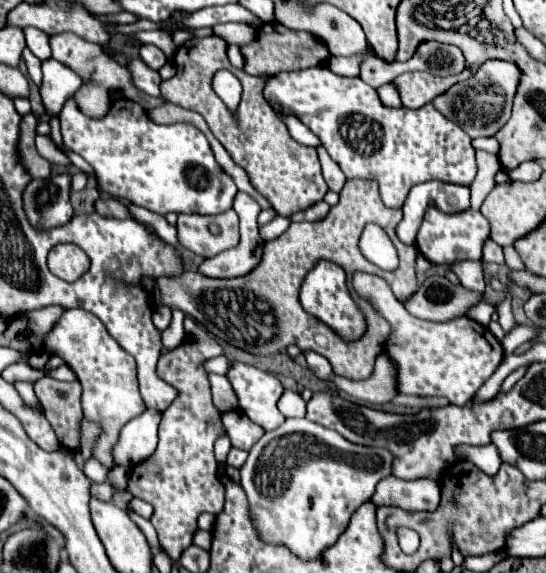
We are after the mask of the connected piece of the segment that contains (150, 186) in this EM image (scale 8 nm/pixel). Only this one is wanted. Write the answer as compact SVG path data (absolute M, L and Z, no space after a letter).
M69 97L59 117L61 117L61 131L63 131L63 147L67 151L81 155L95 169L99 183L105 191L119 197L127 197L135 205L145 207L159 215L167 215L167 213L215 215L231 209L237 187L233 179L221 171L205 135L197 127L187 123L157 125L147 117L147 111L139 103L129 99L113 101L107 115L99 119L91 119L77 107L75 99Z

